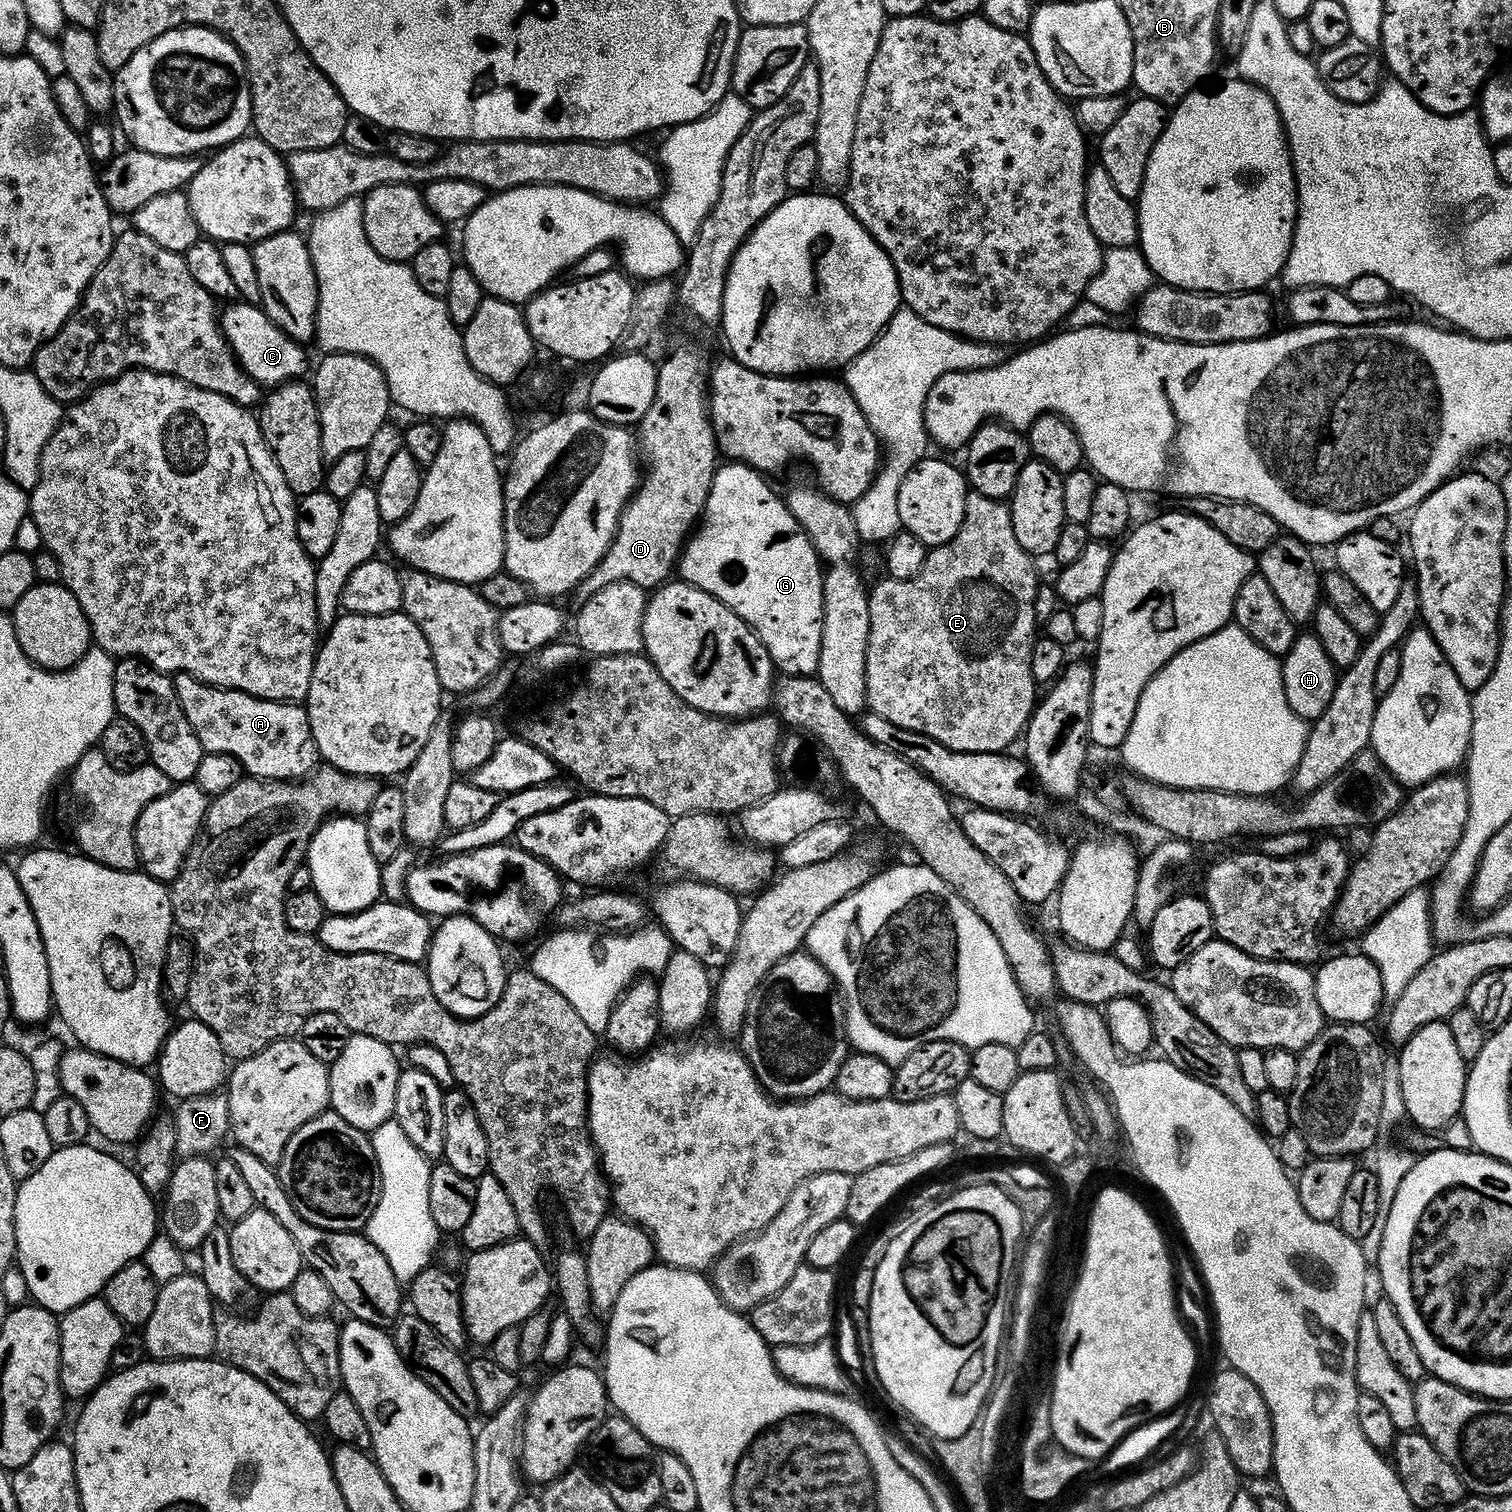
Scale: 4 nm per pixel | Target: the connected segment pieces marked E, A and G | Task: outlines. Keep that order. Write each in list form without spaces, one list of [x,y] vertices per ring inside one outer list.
[[[969,491],[966,498],[966,510],[962,518],[962,526],[958,526],[958,534],[950,538],[950,542],[937,544],[931,549],[918,574],[914,578],[894,580],[883,578],[876,585],[871,585],[868,593],[868,609],[870,610],[870,634],[866,646],[866,698],[867,707],[874,714],[894,722],[894,726],[902,726],[906,730],[914,730],[918,734],[926,734],[934,738],[934,742],[942,742],[955,752],[1004,752],[1028,726],[1028,719],[1036,707],[1038,685],[1034,674],[1030,674],[1030,650],[1038,635],[1035,620],[1034,602],[1038,579],[1033,557],[1022,550],[1018,538],[1014,538],[1014,526],[1010,518],[1010,507],[1005,501],[988,498],[986,494]]]
[[[185,672],[172,676],[182,714],[205,752],[238,758],[245,773],[258,780],[299,781],[317,767],[318,753],[307,707],[296,702],[263,700],[233,688],[204,684]]]
[[[724,462],[717,467],[716,473],[712,476],[712,485],[708,501],[704,503],[702,519],[695,529],[694,535],[685,543],[682,555],[678,561],[678,572],[683,579],[695,588],[706,590],[714,598],[718,598],[734,614],[738,614],[745,622],[751,626],[756,637],[764,643],[766,650],[771,654],[775,667],[786,676],[811,676],[818,666],[818,654],[822,646],[822,618],[824,617],[824,599],[822,590],[824,589],[824,574],[822,571],[822,561],[816,554],[816,548],[810,542],[810,538],[804,532],[804,528],[790,514],[787,503],[783,499],[776,497],[776,492],[767,484],[765,477],[754,468],[749,468],[746,464],[735,462]]]

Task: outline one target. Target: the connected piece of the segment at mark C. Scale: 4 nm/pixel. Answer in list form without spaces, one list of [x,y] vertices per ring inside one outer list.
[[[232,302],[228,308],[219,313],[220,329],[224,331],[226,342],[231,346],[236,359],[240,361],[242,370],[250,374],[257,384],[271,390],[277,384],[287,384],[290,380],[299,380],[309,371],[308,356],[304,353],[305,345],[301,341],[290,338],[264,313],[264,309],[243,302]]]

